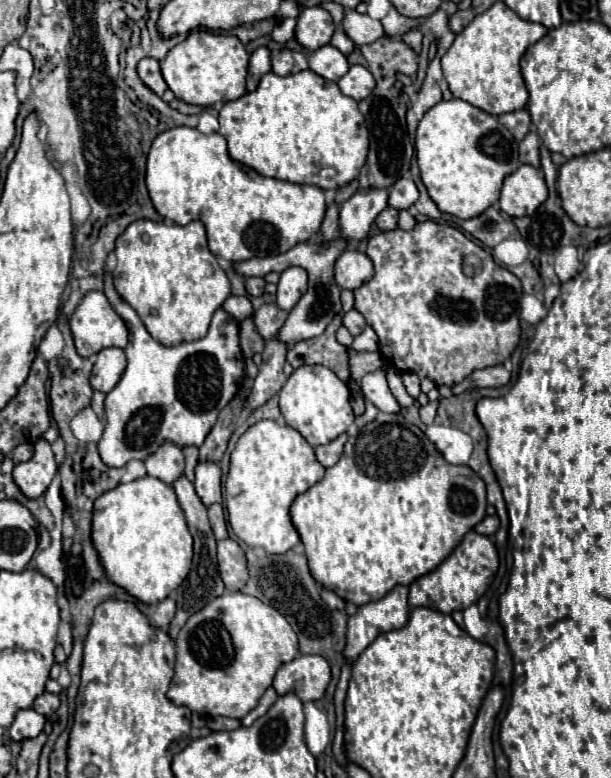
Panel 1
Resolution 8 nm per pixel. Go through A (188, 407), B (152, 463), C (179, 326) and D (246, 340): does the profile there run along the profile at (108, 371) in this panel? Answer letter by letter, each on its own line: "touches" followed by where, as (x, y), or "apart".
A: touches (122, 374)
B: apart
C: apart
D: apart

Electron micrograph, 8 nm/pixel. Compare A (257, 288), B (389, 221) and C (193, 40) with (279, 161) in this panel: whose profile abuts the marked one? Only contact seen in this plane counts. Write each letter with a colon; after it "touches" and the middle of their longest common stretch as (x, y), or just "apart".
A: apart
B: apart
C: touches (232, 100)

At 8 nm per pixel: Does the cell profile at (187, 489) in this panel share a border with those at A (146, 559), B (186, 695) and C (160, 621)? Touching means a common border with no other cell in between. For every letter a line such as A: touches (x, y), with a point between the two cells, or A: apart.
A: touches (189, 532)
B: touches (196, 612)
C: touches (174, 612)

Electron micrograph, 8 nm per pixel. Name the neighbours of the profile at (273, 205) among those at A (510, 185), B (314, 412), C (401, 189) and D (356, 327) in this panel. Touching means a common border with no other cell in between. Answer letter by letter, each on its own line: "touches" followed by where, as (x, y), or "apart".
A: apart
B: apart
C: apart
D: apart

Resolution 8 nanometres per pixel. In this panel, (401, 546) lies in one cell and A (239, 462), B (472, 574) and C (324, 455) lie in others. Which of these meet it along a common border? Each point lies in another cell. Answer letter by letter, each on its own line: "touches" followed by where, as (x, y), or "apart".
A: touches (295, 499)
B: touches (442, 560)
C: touches (341, 453)

